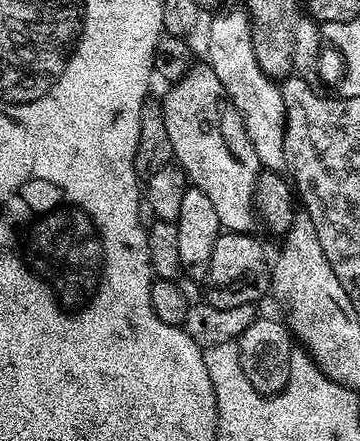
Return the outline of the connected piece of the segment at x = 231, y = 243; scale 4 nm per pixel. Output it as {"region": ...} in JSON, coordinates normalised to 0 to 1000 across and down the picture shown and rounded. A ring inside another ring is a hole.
{"region":[[[611,528],[603,553],[592,553],[592,583],[569,633],[575,671],[569,685],[597,698],[656,698],[661,692],[717,687],[717,676],[753,655],[753,603],[747,576],[697,531]]]}

